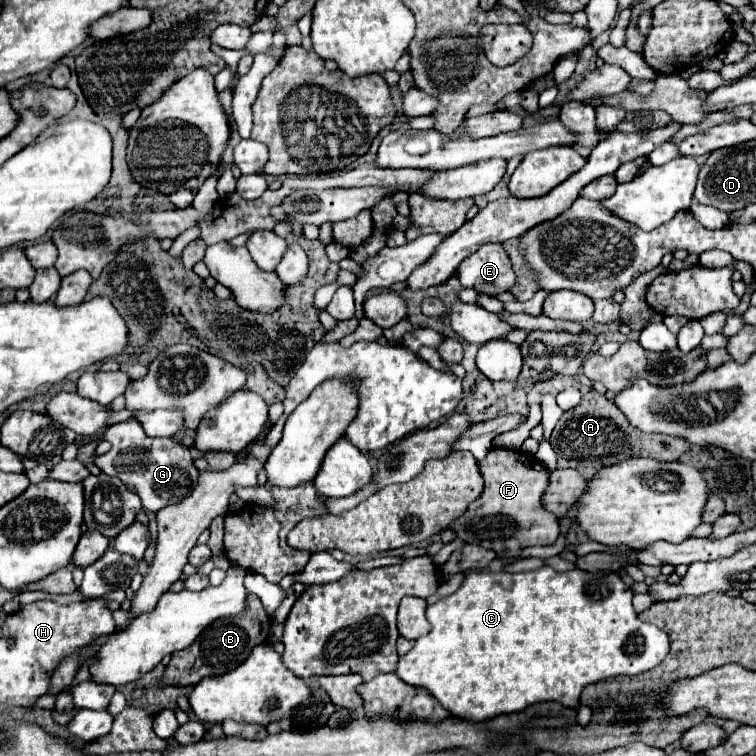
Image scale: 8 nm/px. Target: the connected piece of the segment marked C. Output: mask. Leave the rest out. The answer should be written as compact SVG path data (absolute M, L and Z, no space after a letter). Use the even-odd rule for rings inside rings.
M545 565L545 567L537 569L537 571L515 573L515 575L469 571L465 575L461 587L453 595L449 595L445 601L439 601L439 603L427 607L427 619L433 625L433 629L425 637L419 637L415 641L415 647L407 655L399 657L395 673L405 683L411 683L415 687L425 687L451 715L471 719L471 721L487 721L487 719L493 719L497 715L515 713L515 711L525 709L527 705L539 703L539 701L559 701L565 707L577 707L579 705L579 695L581 695L585 685L597 683L597 681L613 677L613 675L639 675L639 673L649 671L655 665L659 665L665 659L665 655L669 653L669 637L659 627L643 623L637 617L637 611L633 609L631 599L633 599L633 591L621 581L619 573L601 575L601 573L581 571L581 569L571 569L571 571L565 571L565 573L557 573L549 565Z

